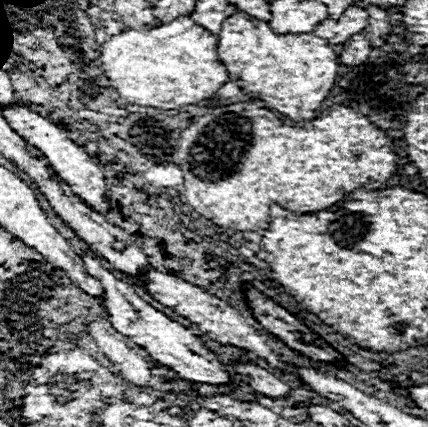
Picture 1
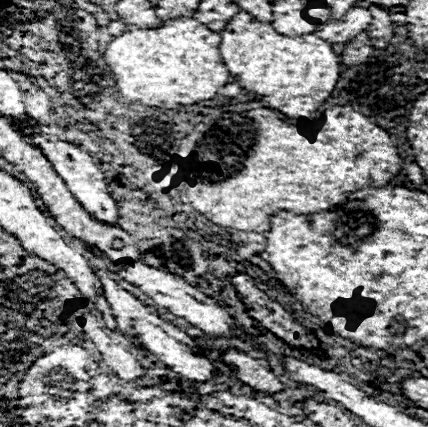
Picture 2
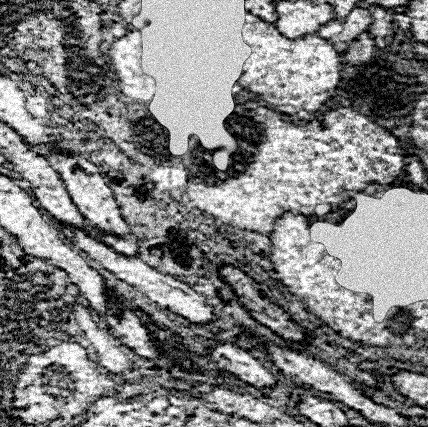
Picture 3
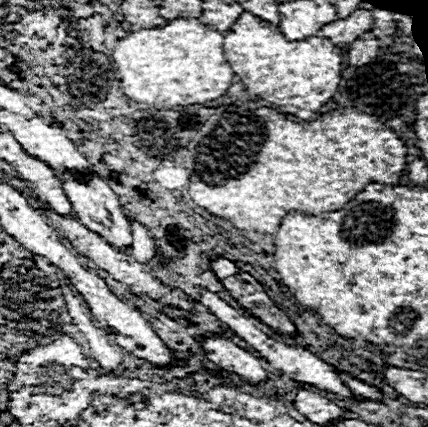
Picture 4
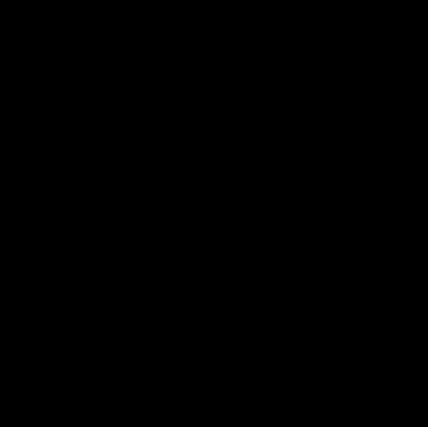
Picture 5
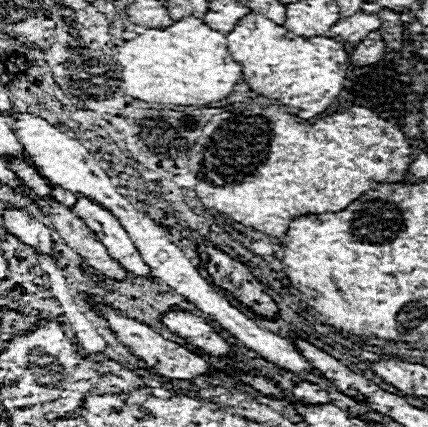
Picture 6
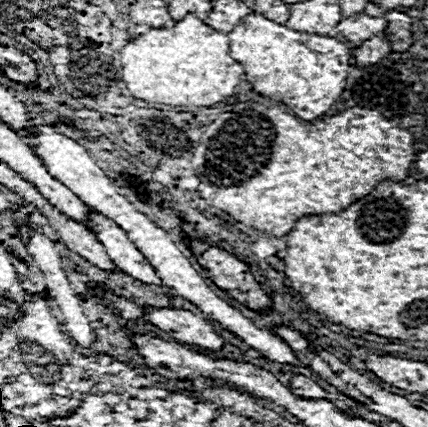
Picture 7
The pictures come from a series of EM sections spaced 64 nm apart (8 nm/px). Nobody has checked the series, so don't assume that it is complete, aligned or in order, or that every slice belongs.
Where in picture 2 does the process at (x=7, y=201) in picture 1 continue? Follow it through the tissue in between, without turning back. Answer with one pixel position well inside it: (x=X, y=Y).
(x=14, y=208)

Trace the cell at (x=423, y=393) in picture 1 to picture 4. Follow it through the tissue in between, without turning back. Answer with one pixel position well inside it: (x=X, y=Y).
(x=426, y=390)

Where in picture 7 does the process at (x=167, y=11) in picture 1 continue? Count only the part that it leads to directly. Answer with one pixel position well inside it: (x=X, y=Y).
(x=191, y=0)

